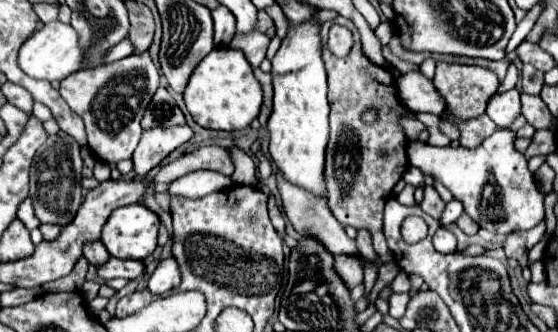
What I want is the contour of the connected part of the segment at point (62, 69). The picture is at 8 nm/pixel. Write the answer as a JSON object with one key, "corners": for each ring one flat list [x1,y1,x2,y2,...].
{"corners":[[60,21,46,23,42,29,38,29,30,39,24,41,18,53,18,65,20,69,34,77,44,81,62,81,70,73,82,69,82,49,78,47,78,35,72,29,72,25,64,25]]}

